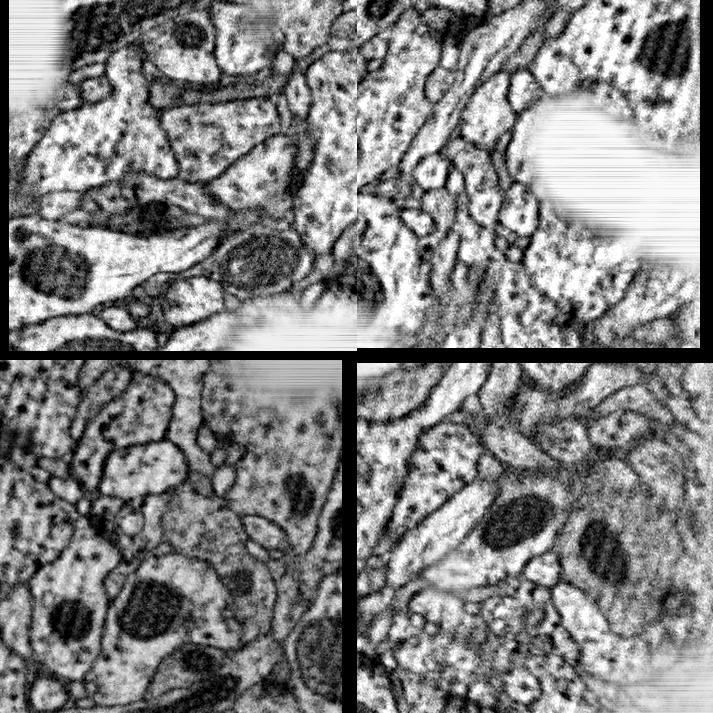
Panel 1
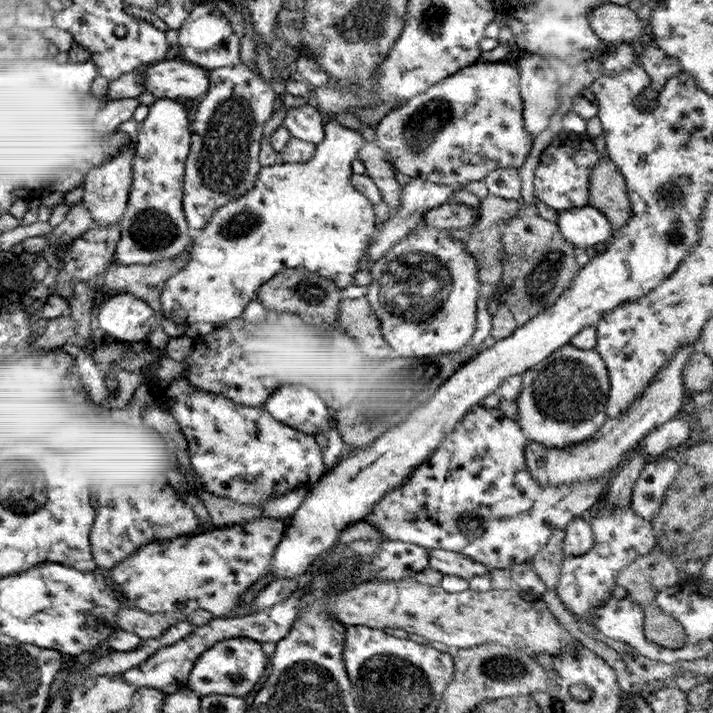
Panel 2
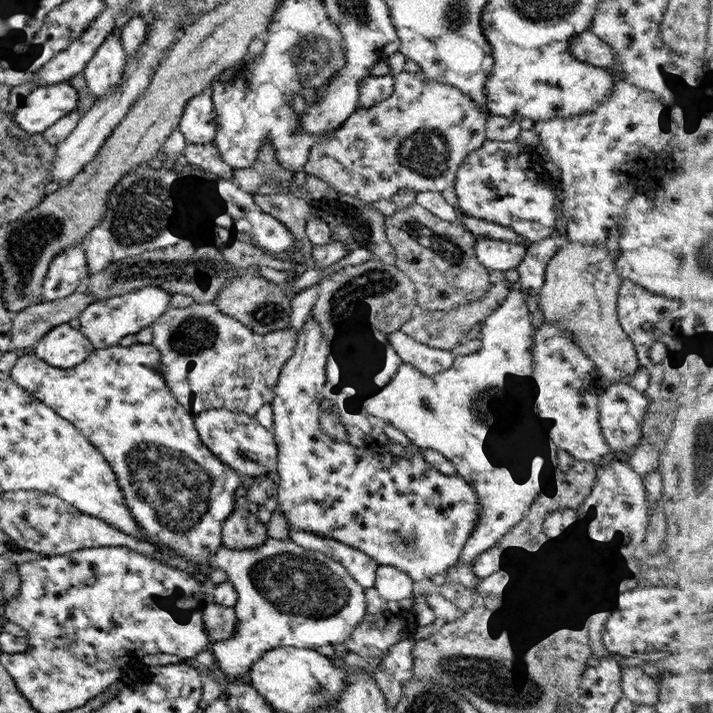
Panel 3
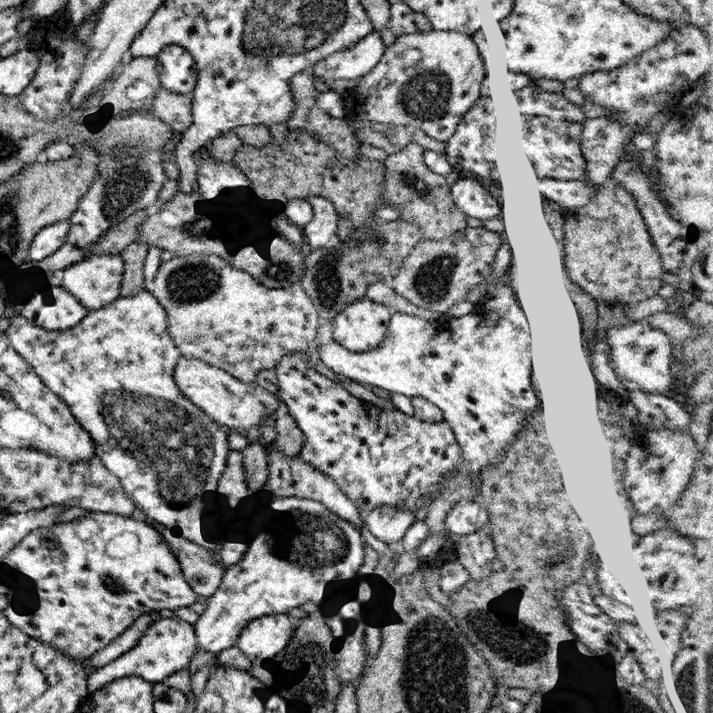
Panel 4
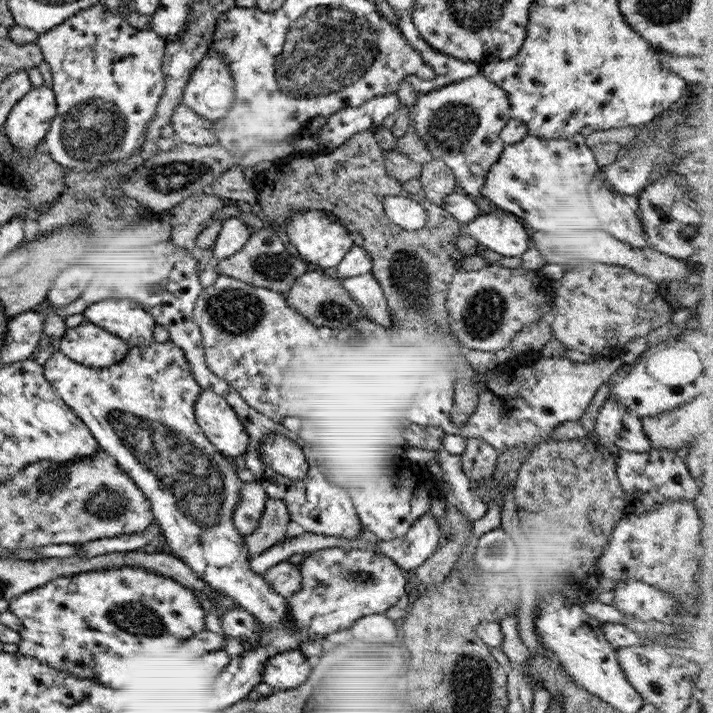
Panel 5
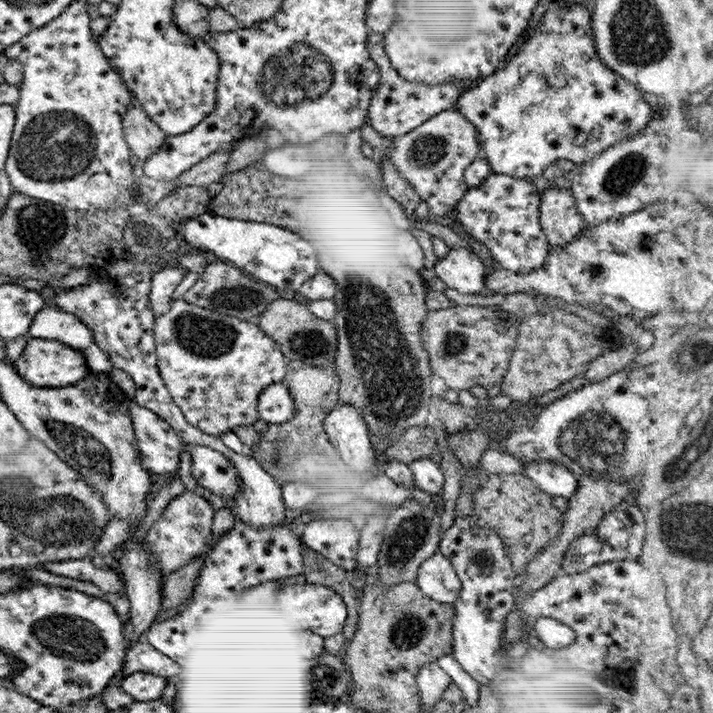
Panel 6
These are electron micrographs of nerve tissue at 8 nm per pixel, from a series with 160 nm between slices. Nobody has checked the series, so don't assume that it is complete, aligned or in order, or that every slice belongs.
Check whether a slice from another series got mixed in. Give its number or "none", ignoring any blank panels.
none

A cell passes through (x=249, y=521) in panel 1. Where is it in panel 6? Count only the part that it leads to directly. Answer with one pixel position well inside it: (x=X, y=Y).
(x=173, y=80)

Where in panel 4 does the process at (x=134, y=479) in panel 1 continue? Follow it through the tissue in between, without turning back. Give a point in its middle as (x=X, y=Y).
(x=7, y=75)

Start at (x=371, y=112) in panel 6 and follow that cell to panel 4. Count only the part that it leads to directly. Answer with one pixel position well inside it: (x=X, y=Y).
(x=403, y=22)

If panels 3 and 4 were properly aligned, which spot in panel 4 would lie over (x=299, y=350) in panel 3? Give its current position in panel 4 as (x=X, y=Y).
(x=294, y=307)

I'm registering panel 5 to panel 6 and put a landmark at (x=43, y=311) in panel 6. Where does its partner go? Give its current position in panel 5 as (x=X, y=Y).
(x=88, y=295)

